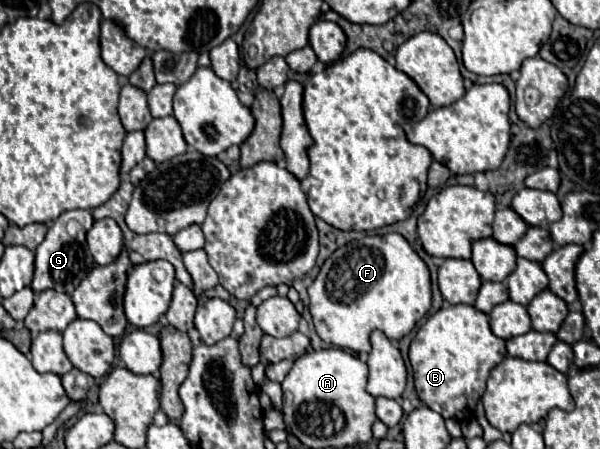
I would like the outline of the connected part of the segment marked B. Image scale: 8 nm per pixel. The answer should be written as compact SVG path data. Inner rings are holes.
M449 305L439 309L417 331L409 347L419 401L445 419L455 417L457 421L469 421L485 391L491 369L497 367L505 355L505 341L493 335L485 313L477 311L473 305Z

